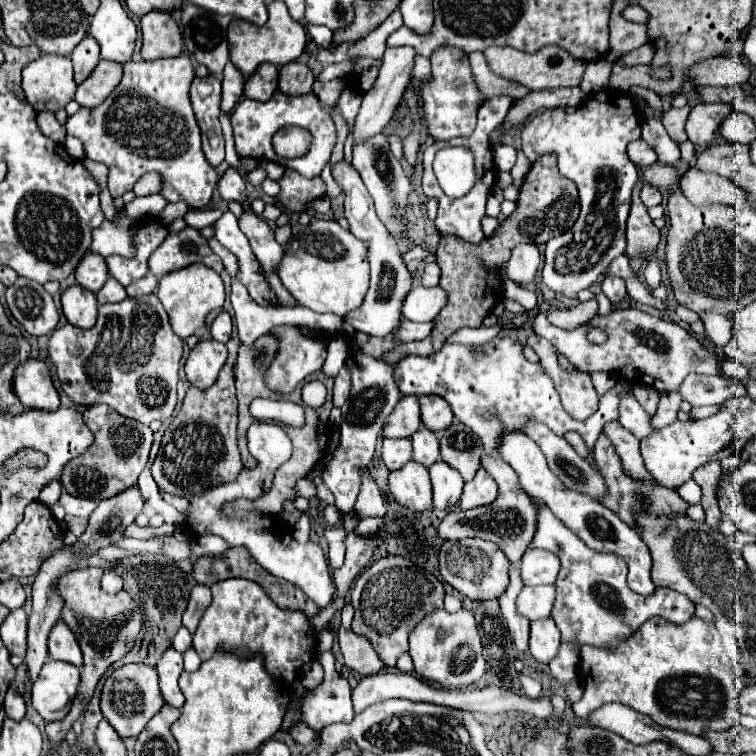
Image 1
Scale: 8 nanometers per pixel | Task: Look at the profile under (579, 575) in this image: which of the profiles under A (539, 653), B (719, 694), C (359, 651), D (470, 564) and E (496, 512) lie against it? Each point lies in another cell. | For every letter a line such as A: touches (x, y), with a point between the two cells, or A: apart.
A: touches (557, 627)
B: touches (635, 631)
C: apart
D: apart
E: touches (536, 520)

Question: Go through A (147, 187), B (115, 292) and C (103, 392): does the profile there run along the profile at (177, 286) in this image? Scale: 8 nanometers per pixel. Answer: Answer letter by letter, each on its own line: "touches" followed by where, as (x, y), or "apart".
A: apart
B: apart
C: touches (168, 317)

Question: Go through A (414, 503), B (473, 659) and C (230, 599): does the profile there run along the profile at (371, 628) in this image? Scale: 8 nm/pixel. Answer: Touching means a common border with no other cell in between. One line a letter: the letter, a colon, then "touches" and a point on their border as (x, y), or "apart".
A: apart
B: touches (417, 625)
C: apart

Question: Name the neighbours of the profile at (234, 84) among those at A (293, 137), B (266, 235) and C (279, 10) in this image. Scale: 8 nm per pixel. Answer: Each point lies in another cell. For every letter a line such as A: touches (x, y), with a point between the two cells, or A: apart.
A: apart
B: apart
C: touches (237, 68)

